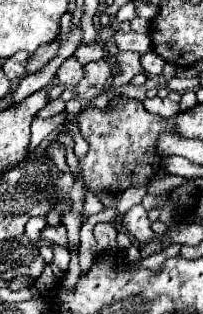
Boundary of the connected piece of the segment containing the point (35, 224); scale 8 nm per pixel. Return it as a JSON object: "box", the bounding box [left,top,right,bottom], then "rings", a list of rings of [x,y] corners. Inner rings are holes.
{"box":[25,217,47,243],"rings":[[[31,217],[29,219],[29,223],[25,225],[25,235],[29,237],[29,241],[31,243],[39,243],[41,241],[41,229],[47,225],[47,221],[45,219],[39,219],[39,217]]]}

